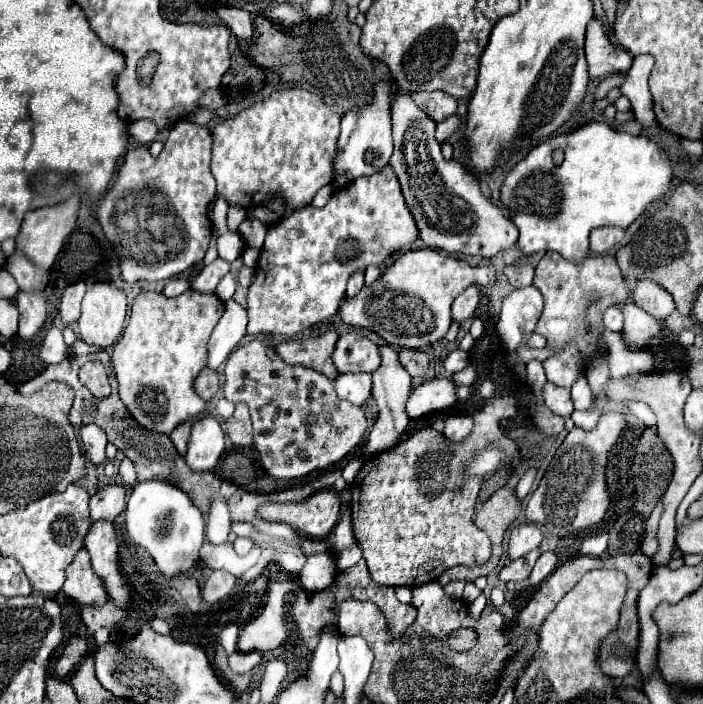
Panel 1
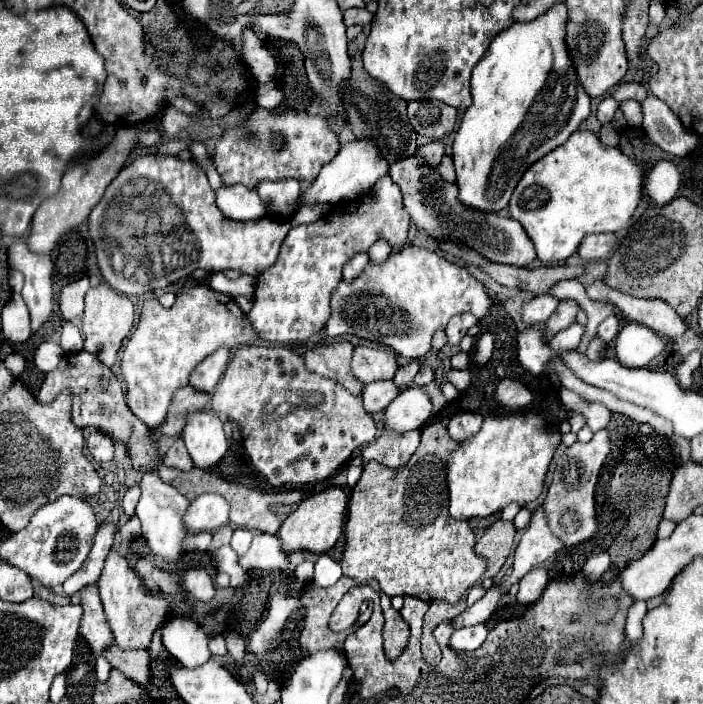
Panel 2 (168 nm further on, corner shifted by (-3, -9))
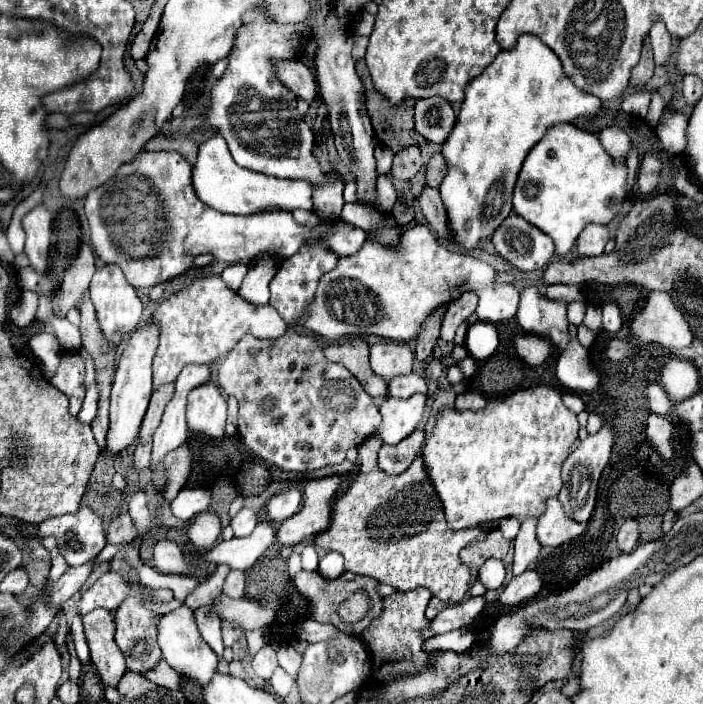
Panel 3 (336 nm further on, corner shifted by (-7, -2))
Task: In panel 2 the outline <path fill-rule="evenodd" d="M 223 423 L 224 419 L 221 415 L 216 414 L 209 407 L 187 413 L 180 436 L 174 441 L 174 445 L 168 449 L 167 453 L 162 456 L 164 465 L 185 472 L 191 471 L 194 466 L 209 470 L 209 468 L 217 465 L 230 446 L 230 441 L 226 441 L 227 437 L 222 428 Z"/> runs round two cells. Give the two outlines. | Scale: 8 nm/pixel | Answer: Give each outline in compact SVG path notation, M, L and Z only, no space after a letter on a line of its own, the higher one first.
M207 407L187 413L180 432L193 465L203 470L217 465L230 446L223 430L224 419Z
M179 436L176 441L174 441L174 445L168 449L162 458L164 465L180 471L191 471L195 466L190 458L190 454L188 454L186 446L184 446L183 438Z

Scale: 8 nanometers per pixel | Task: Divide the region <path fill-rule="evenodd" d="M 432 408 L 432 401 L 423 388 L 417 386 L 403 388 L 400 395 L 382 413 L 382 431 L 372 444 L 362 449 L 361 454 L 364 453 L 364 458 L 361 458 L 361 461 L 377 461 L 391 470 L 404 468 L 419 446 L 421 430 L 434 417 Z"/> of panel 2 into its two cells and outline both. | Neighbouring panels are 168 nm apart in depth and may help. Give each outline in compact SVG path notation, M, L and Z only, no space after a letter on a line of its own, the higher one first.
M405 387L382 413L381 429L397 435L422 430L434 417L432 408L432 401L423 388Z
M421 430L409 431L403 435L380 431L372 444L362 449L362 462L377 461L387 469L400 470L408 464L419 446Z

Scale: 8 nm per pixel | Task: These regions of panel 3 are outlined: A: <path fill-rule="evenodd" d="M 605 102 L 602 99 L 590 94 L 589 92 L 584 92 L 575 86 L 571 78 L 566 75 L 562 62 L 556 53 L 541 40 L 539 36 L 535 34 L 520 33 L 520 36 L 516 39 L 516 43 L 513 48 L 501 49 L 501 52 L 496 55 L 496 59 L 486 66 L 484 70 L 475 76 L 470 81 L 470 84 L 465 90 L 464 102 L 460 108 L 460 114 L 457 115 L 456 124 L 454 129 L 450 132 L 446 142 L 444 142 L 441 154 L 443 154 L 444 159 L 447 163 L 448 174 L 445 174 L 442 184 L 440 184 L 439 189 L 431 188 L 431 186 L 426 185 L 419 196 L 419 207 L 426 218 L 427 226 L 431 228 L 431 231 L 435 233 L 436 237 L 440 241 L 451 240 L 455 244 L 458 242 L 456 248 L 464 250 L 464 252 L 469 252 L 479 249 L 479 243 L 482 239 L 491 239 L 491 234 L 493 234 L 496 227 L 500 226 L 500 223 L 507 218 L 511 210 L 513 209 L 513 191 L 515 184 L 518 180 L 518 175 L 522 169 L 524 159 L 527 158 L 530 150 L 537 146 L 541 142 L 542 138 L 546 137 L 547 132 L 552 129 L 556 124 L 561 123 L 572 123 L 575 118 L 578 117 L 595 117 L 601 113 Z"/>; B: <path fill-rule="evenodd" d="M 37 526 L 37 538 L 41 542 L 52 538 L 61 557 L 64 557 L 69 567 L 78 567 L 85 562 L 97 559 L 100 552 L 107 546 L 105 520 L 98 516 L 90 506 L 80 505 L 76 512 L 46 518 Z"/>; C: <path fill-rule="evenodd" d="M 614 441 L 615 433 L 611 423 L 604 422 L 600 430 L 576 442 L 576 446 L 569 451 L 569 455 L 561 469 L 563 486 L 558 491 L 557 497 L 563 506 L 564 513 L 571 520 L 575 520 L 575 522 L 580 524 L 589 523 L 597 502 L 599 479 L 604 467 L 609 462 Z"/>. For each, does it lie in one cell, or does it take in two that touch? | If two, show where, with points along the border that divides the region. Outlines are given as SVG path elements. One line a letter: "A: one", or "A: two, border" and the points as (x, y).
A: two, border (439, 189), (439, 196), (447, 214), (449, 228), (455, 239)
B: one
C: one

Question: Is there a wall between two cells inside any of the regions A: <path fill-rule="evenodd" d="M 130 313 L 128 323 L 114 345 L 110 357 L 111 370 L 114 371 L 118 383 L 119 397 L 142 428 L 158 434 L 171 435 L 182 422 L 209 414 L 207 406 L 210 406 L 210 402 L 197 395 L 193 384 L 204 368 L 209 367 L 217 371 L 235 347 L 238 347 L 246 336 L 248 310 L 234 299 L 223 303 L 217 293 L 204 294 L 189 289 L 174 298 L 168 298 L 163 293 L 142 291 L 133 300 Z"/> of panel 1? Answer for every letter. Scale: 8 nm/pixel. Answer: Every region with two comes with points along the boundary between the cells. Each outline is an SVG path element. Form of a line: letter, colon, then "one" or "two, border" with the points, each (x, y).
A: two, border (224, 303), (224, 309), (206, 344), (207, 366)

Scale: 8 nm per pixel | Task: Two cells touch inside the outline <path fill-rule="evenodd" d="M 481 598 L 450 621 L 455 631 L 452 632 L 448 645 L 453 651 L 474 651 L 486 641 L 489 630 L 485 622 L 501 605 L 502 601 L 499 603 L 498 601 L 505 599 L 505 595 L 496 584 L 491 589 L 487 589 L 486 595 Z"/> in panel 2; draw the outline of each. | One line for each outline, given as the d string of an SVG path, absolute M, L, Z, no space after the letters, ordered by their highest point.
M496 584L491 589L487 589L486 595L481 598L471 607L467 607L466 611L461 611L456 617L452 618L450 623L454 630L488 621L493 612L501 605L502 601L499 603L498 601L502 598L505 599L505 595L501 592L499 585Z
M485 623L462 627L452 632L448 645L453 651L469 652L479 649L486 641L489 630Z

